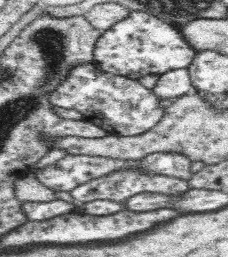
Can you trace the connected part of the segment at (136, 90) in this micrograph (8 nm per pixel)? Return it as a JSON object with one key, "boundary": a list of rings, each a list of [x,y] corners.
{"boundary":[[[96,64],[76,66],[49,97],[53,106],[76,110],[86,117],[84,120],[120,136],[136,136],[150,130],[165,112],[165,104],[151,89],[136,80],[103,72]]]}

